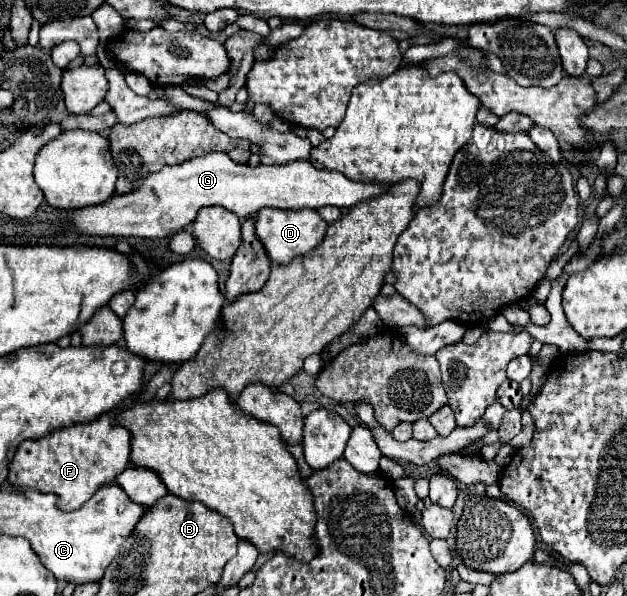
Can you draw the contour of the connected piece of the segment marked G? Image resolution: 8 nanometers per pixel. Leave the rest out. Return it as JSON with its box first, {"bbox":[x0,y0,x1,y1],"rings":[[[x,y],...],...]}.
{"bbox":[71,152,387,238],"rings":[[[211,152],[201,158],[187,160],[179,166],[165,166],[161,172],[151,174],[143,186],[135,192],[123,194],[123,196],[113,196],[103,204],[97,206],[87,206],[81,210],[71,212],[71,220],[75,226],[85,232],[85,234],[97,234],[97,236],[139,236],[139,238],[167,238],[173,236],[175,232],[183,230],[189,222],[195,220],[197,212],[205,206],[223,206],[231,212],[235,212],[239,218],[255,216],[263,206],[273,206],[273,208],[285,208],[285,210],[295,210],[295,208],[321,208],[321,206],[337,206],[337,208],[351,208],[359,200],[369,200],[371,196],[379,196],[385,192],[387,186],[383,184],[363,184],[363,182],[353,182],[345,178],[339,172],[331,170],[317,170],[309,160],[297,160],[297,162],[287,162],[287,164],[259,164],[251,168],[249,164],[235,164],[227,154],[223,152]]]}

